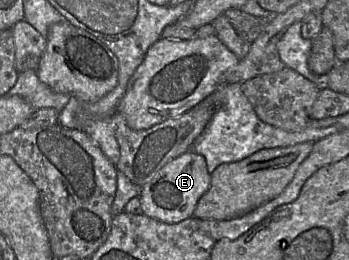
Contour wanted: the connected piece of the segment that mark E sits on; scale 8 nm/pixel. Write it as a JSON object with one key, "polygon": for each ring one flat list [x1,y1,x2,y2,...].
{"polygon":[[188,150,165,164,156,175,140,189,142,213,158,221,174,224,193,217,200,197,210,186,210,174,203,156]]}

